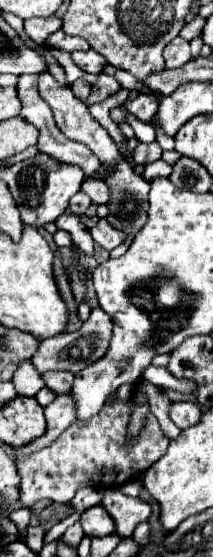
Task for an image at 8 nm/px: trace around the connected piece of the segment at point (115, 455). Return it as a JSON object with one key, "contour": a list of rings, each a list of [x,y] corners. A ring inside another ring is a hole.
{"contour":[[[109,396],[97,416],[89,422],[73,422],[53,444],[47,448],[17,458],[17,468],[21,476],[21,502],[25,508],[31,508],[37,500],[51,498],[55,502],[69,502],[79,488],[91,486],[97,490],[121,488],[131,482],[135,476],[143,474],[151,464],[155,464],[169,446],[167,434],[161,430],[157,418],[149,412],[145,428],[133,438],[127,440],[129,416],[133,412],[133,400],[119,400]]]}

